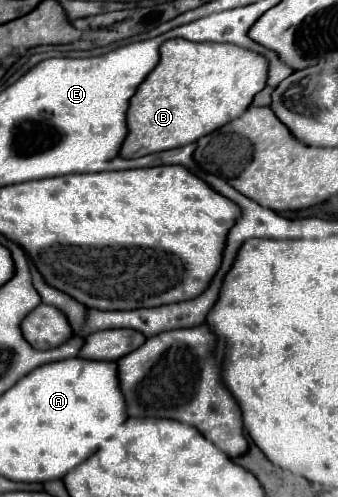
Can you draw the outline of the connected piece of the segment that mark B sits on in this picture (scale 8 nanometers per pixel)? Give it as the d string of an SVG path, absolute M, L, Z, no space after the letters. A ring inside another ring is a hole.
M172 39L162 43L158 65L138 85L138 91L130 101L128 115L126 115L128 135L120 147L120 157L136 159L148 153L160 153L160 151L184 147L208 135L210 131L216 131L218 127L230 123L232 119L242 115L248 109L252 97L266 87L266 71L268 71L268 61L262 55L256 55L254 51L246 51L238 45L192 43L186 39Z

